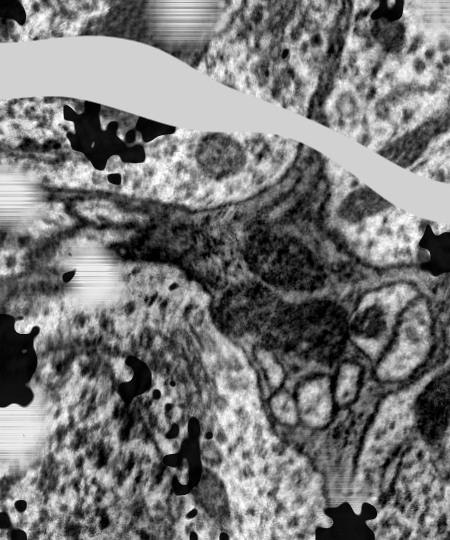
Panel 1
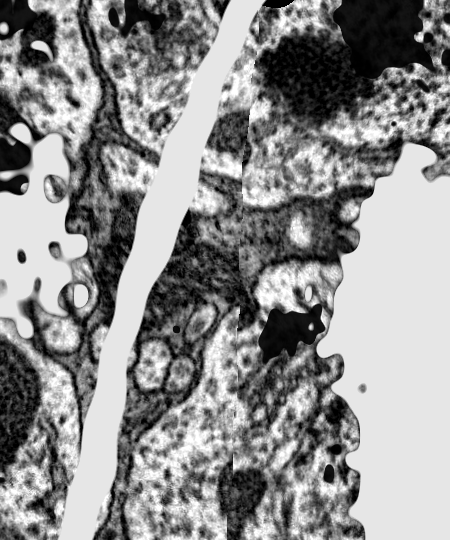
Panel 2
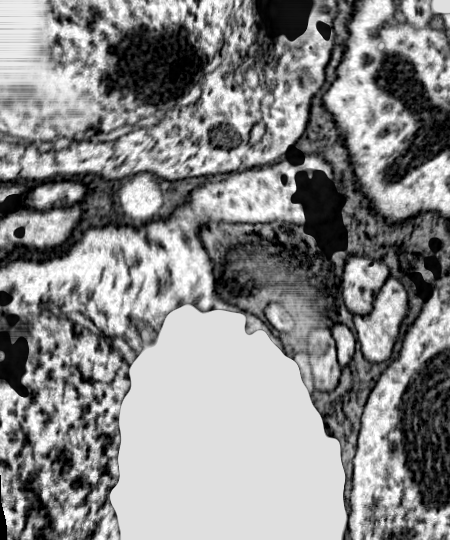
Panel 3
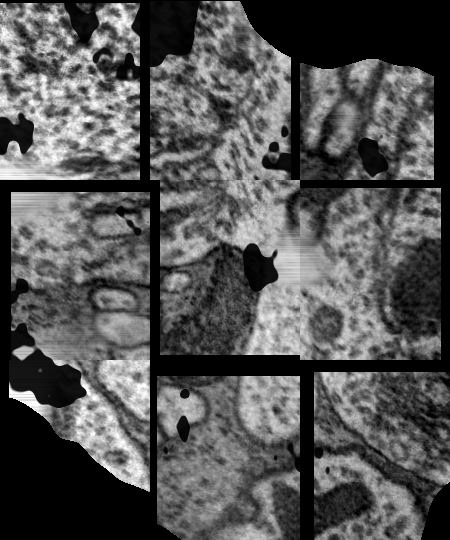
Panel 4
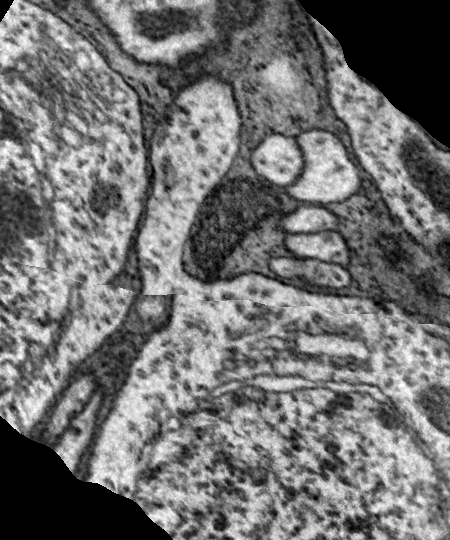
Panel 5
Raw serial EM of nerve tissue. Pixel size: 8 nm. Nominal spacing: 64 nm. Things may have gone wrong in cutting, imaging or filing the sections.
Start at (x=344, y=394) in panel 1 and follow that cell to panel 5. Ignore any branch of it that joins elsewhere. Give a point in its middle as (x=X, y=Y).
(x=311, y=218)

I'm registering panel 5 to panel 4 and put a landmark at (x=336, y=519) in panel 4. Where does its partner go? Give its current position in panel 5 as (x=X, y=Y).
(x=169, y=6)

